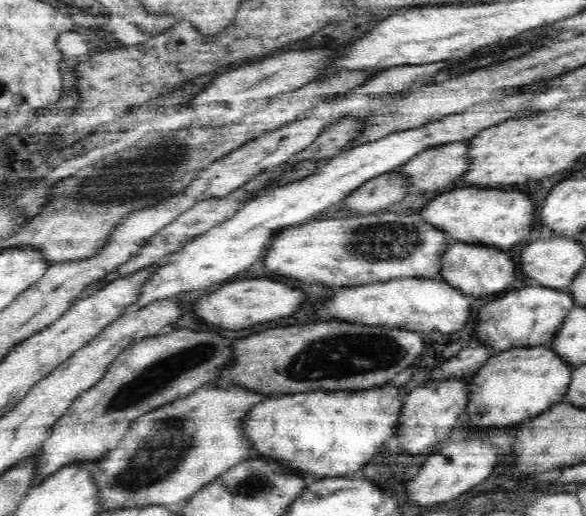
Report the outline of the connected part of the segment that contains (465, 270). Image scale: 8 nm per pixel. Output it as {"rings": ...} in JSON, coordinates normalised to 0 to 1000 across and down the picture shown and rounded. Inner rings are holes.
{"rings":[[[780,465],[780,473],[770,473],[766,484],[759,484],[759,492],[753,500],[753,519],[756,519],[753,523],[756,535],[751,543],[759,543],[763,550],[776,554],[794,570],[811,570],[811,574],[855,566],[869,550],[875,550],[875,543],[886,535],[881,504],[869,492],[862,492],[858,484],[800,477],[800,473],[787,473],[783,465]]]}

